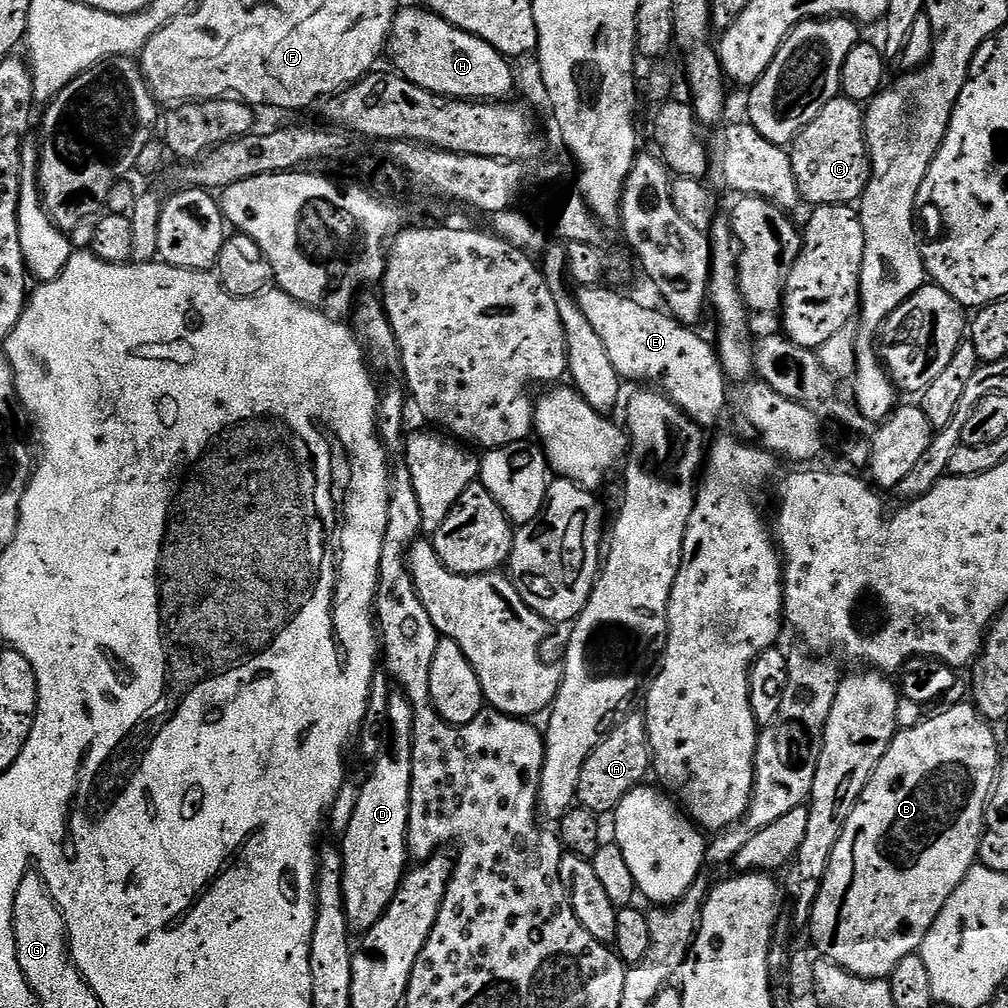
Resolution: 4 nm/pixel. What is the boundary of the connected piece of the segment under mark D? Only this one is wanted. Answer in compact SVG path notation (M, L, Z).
M399 690L393 691L388 700L384 745L378 758L371 761L370 768L372 773L365 778L352 808L352 817L344 828L344 841L338 844L344 859L342 894L346 902L346 918L356 934L369 932L378 918L382 918L410 864L408 819L414 774L414 710Z

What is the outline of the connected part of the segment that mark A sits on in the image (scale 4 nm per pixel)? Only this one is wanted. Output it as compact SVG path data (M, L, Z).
M625 715L600 741L590 758L586 758L586 766L582 766L582 778L578 778L576 791L579 807L589 808L597 814L615 813L622 798L626 798L630 790L645 783L644 775L650 772L652 767L652 747L648 741L645 717Z

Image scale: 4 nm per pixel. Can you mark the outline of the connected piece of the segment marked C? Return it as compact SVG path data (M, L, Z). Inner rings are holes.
M843 94L836 96L806 126L796 135L790 145L790 155L794 166L794 178L798 182L800 199L805 205L819 206L822 204L855 205L864 195L868 180L872 176L872 159L868 157L868 139L864 133L865 109L857 101L851 100Z

